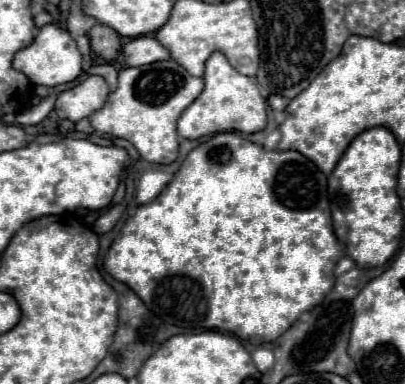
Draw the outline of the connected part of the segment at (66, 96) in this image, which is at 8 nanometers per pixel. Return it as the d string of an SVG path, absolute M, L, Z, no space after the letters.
M92 75L84 83L62 91L56 99L56 115L60 119L70 119L70 121L80 121L92 115L94 111L102 109L102 105L108 99L108 85L102 77Z

